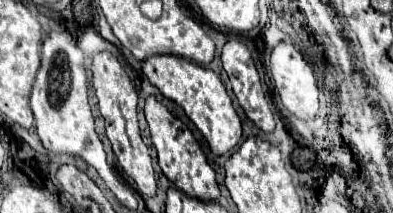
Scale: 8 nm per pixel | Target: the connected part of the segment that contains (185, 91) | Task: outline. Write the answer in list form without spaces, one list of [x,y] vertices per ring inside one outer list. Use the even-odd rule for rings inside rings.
[[[155,55],[143,61],[143,75],[155,85],[167,99],[175,101],[183,107],[187,117],[195,123],[195,127],[203,133],[205,141],[209,143],[215,155],[225,155],[237,147],[241,139],[241,121],[235,113],[235,107],[221,83],[221,79],[203,65],[193,61],[185,61],[181,57],[171,55]]]

